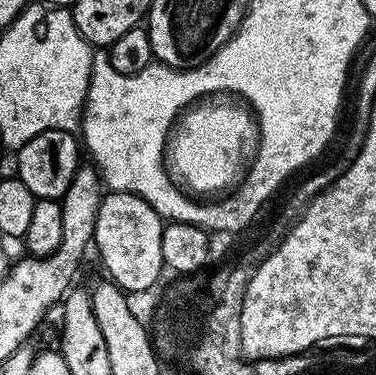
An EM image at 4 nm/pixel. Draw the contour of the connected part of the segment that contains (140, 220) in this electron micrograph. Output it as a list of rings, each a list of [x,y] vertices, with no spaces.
[[[113,192],[101,195],[98,206],[98,218],[96,219],[96,235],[94,248],[100,251],[100,260],[104,263],[107,275],[113,284],[117,284],[124,292],[144,290],[154,286],[158,282],[159,271],[164,266],[162,258],[162,234],[164,233],[165,221],[160,215],[146,203],[141,196],[135,196],[129,192]]]

